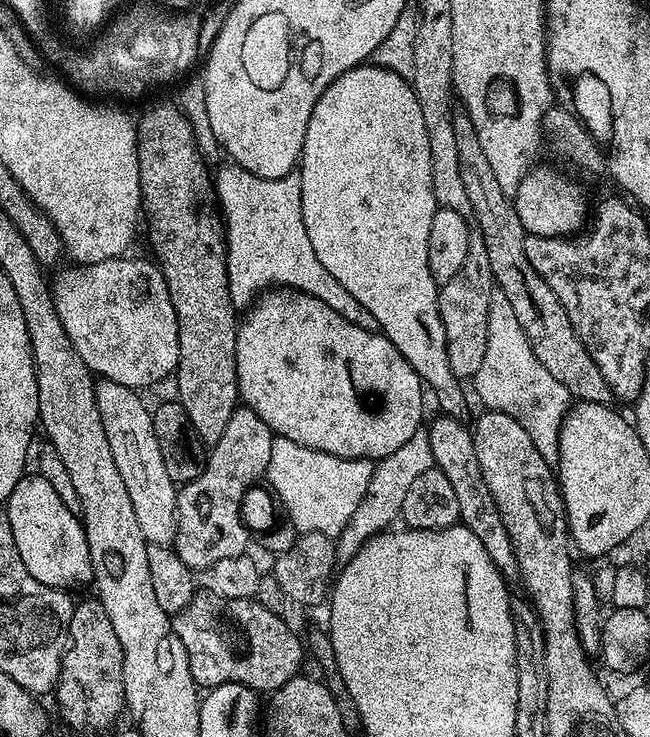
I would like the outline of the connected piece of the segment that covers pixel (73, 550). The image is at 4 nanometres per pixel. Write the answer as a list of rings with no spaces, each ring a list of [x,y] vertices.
[[[26,474],[11,491],[4,511],[10,518],[10,528],[23,565],[36,581],[60,591],[91,583],[93,566],[83,521],[62,502],[48,479],[39,474]]]

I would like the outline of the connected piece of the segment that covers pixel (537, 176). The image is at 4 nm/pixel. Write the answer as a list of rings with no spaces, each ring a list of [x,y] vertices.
[[[536,166],[529,170],[526,178],[522,178],[522,186],[518,186],[514,203],[518,210],[518,218],[522,218],[524,231],[530,236],[572,238],[580,227],[585,227],[590,216],[590,204],[588,208],[588,200],[584,197],[583,190],[566,173],[559,172],[556,168]]]

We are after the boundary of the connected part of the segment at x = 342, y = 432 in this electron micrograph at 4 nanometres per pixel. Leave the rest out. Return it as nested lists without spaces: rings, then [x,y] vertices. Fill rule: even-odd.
[[[273,288],[245,312],[248,313],[245,316],[243,313],[236,329],[240,400],[276,436],[338,458],[379,462],[406,447],[415,438],[420,423],[422,428],[425,385],[383,332],[371,332],[354,322],[346,322],[338,310],[330,310],[326,302],[296,288]]]

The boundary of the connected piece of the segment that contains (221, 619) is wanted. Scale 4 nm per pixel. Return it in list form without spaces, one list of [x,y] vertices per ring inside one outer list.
[[[203,590],[197,591],[192,601],[174,616],[174,627],[178,638],[182,638],[182,646],[186,646],[190,670],[197,685],[245,684],[257,694],[275,692],[301,671],[306,648],[301,637],[299,640],[292,633],[288,622],[283,616],[270,614],[270,610],[266,610],[266,606],[262,606],[254,598],[250,600],[222,598],[218,594]]]

